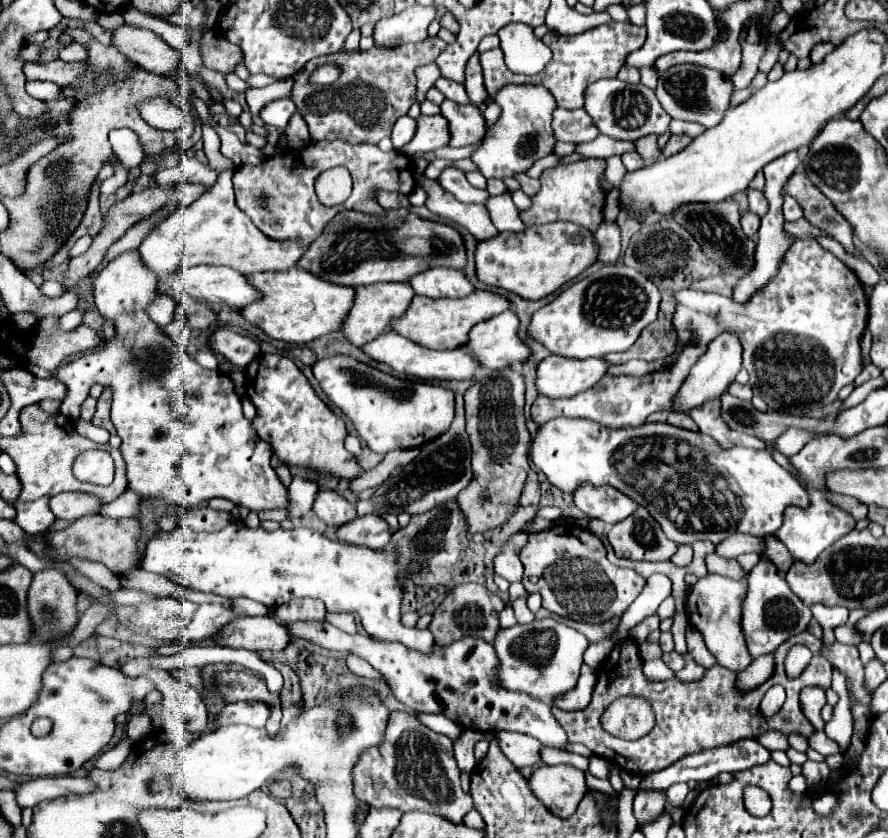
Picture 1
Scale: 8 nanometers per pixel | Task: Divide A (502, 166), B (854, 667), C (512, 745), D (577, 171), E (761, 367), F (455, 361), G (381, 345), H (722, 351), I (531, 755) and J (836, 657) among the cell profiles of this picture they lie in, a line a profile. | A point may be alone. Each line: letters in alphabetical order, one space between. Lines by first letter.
A
B J
C I
D
E
F G
H

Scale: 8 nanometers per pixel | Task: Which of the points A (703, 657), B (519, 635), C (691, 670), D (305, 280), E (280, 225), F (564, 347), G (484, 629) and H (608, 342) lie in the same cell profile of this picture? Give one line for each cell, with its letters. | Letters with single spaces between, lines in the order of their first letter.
A
B
C
D
E
F H
G

